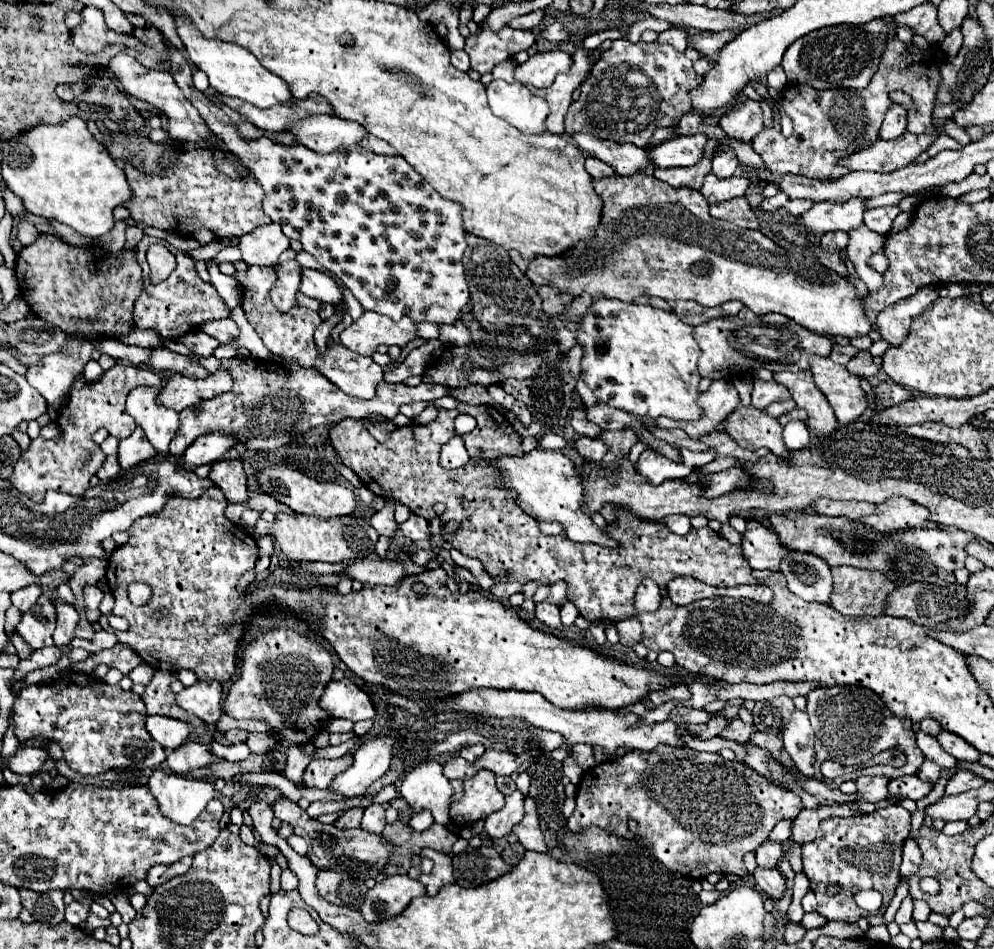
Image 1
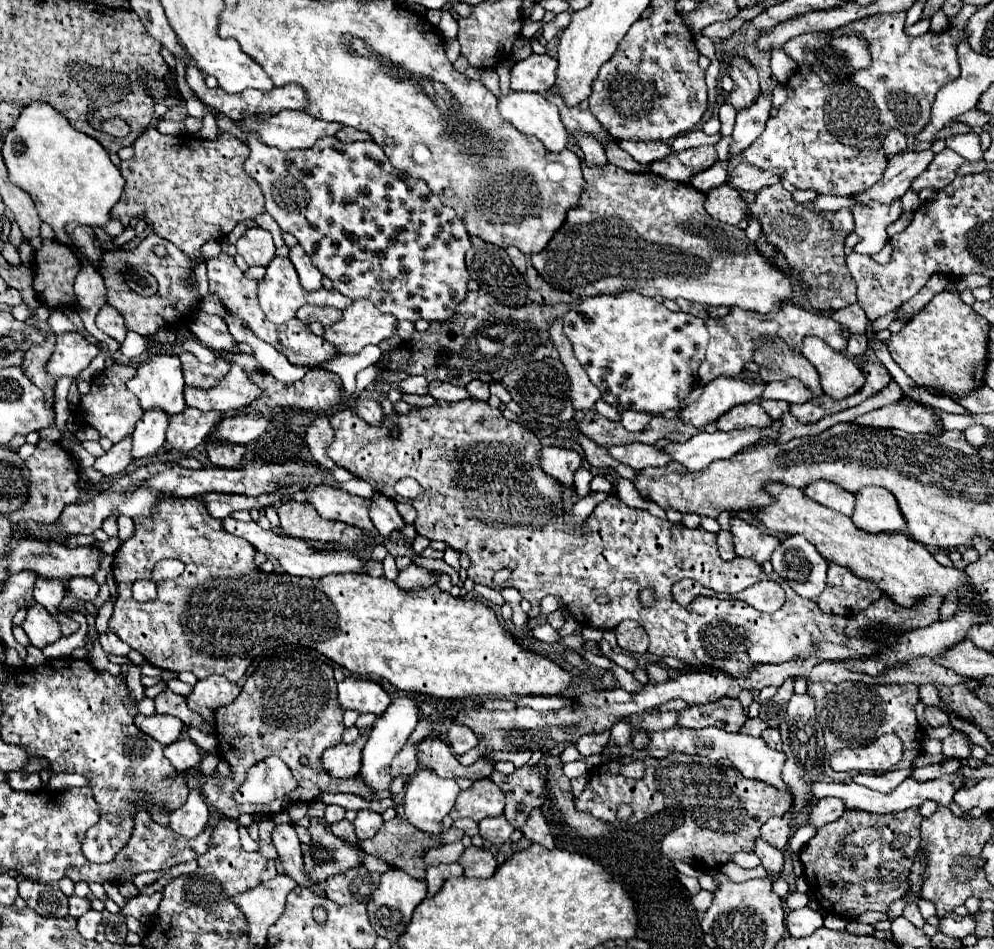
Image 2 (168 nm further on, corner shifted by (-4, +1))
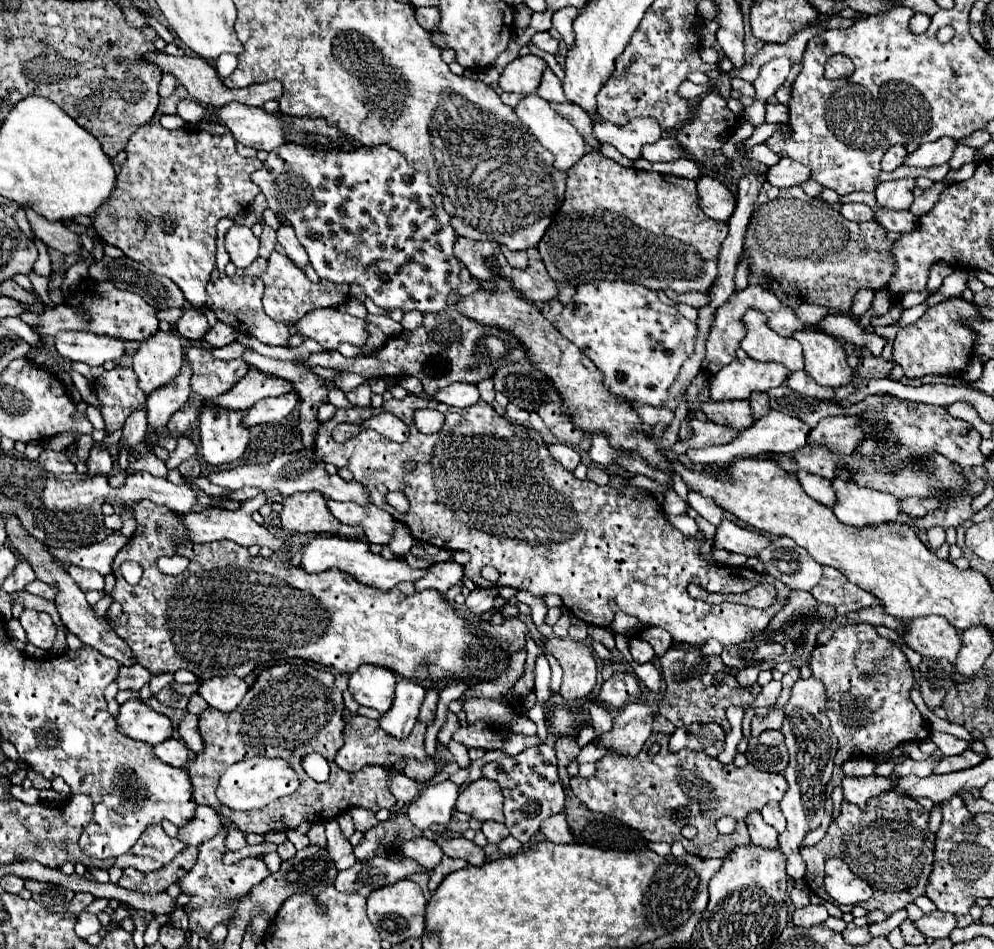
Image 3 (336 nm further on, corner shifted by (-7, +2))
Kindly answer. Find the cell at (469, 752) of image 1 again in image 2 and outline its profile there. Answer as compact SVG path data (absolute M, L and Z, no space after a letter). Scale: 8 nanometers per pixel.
M452 727L448 731L448 739L450 739L450 747L452 747L452 753L454 755L466 755L470 749L474 749L478 745L478 737L466 729L466 727Z

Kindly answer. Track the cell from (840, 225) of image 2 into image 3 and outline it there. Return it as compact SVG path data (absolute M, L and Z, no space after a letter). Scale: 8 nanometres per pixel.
M843 204L841 214L853 222L869 222L875 218L873 210L867 204Z

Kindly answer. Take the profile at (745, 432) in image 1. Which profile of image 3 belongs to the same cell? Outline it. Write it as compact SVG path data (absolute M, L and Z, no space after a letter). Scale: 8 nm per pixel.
M707 400L701 410L717 426L745 430L745 428L751 428L753 424L751 406L747 400L729 400L729 402Z

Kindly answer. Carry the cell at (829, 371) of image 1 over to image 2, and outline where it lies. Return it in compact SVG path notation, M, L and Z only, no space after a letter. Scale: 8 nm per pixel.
M804 337L802 355L816 367L826 395L844 399L858 393L864 385L864 373L844 353L830 349L818 337Z

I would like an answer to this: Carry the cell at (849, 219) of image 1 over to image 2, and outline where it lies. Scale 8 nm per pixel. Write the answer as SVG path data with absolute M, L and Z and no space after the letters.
M906 151L894 155L888 161L884 171L884 179L864 189L864 193L852 195L856 197L856 205L870 205L870 203L884 203L890 205L892 201L900 199L908 189L914 177L918 177L934 159L932 151Z

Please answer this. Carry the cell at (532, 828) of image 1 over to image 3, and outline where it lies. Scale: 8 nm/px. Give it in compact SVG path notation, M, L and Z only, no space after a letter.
M559 812L559 814L555 814L555 816L547 818L547 820L543 820L541 832L545 834L547 840L551 840L555 844L569 844L569 842L575 840L563 812Z

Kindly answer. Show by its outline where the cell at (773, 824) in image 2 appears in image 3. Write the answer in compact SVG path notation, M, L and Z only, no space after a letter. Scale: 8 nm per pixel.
M767 802L763 808L761 808L761 816L767 824L771 824L777 832L783 832L785 830L785 820L783 820L783 814L779 810L779 802Z

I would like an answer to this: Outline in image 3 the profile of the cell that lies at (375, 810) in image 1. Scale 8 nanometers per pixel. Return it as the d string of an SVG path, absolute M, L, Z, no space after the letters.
M351 808L349 814L351 814L351 818L353 818L355 830L359 830L359 832L367 832L369 828L377 826L375 812L371 812L371 810L367 810L367 808Z

